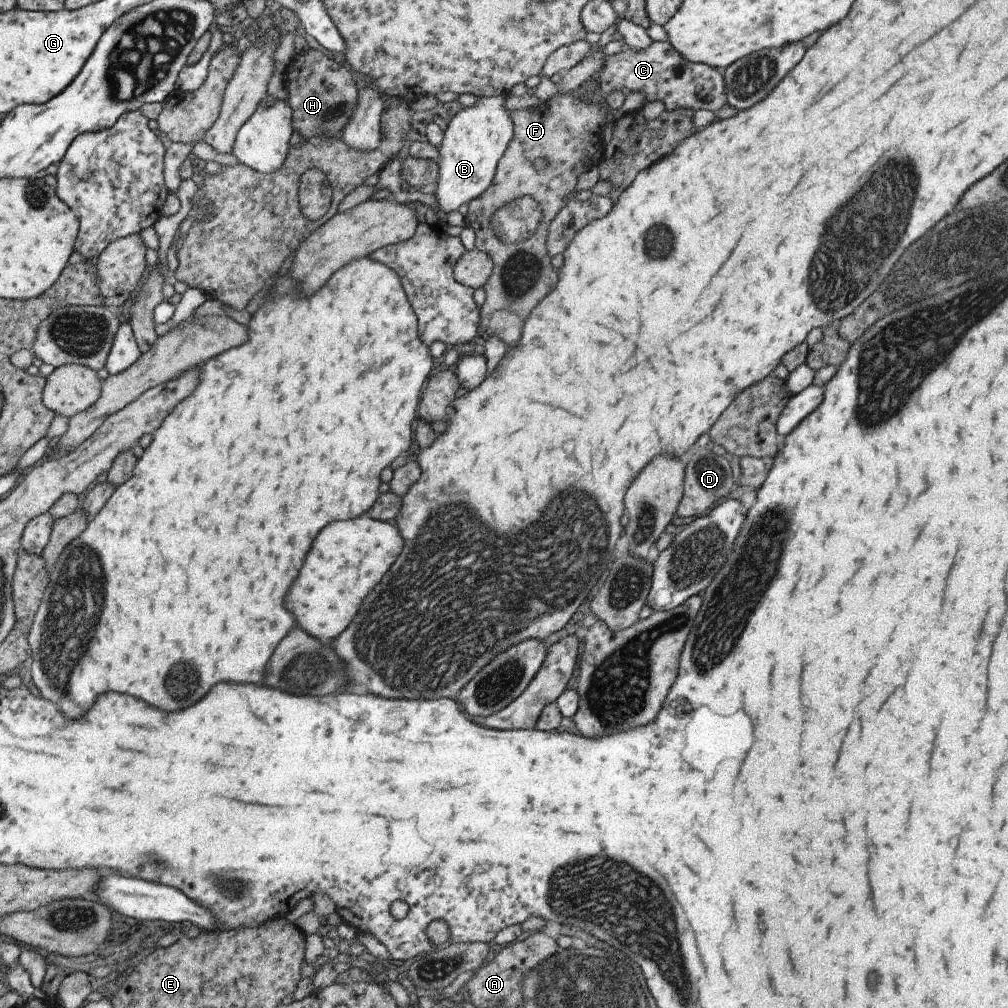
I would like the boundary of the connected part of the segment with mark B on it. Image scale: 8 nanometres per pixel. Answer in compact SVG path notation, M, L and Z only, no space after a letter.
M479 97L471 106L460 109L447 124L437 148L440 161L434 168L438 172L434 174L438 178L434 206L442 217L479 196L491 184L496 164L513 136L511 111L503 107L505 97Z

